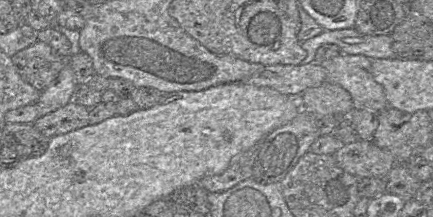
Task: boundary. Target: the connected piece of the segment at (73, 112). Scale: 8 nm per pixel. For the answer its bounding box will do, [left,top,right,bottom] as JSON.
[33,101,89,139]

